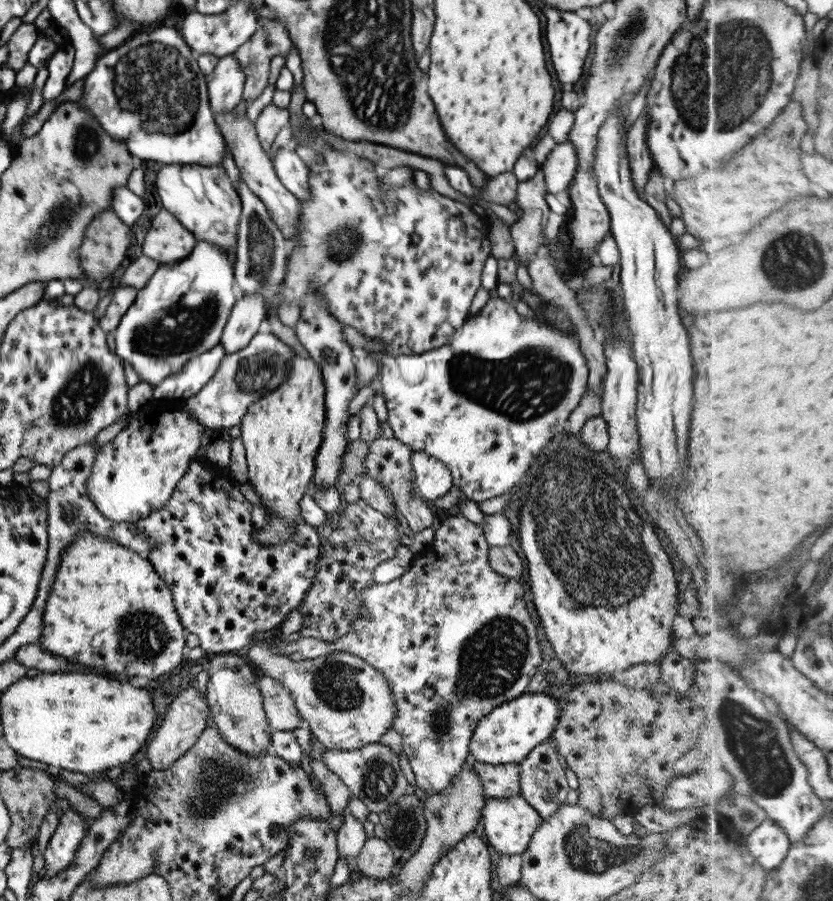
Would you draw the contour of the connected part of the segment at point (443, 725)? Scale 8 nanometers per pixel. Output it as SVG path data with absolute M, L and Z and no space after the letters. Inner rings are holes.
M459 514L440 515L433 527L433 538L429 548L423 554L419 554L417 558L410 560L409 568L399 578L395 578L395 580L391 580L386 584L371 584L371 586L362 591L358 598L364 612L356 616L354 624L353 622L350 624L350 630L339 637L338 640L322 642L315 638L299 636L295 642L288 642L282 635L272 635L269 632L263 635L263 637L267 636L267 640L274 646L274 650L284 656L298 652L301 654L302 659L313 659L343 652L357 656L366 664L371 665L371 668L375 668L379 674L383 674L383 678L387 678L387 686L391 688L391 694L393 694L391 702L395 704L395 710L397 710L390 728L401 735L402 752L407 757L409 766L414 774L415 785L426 793L425 797L431 796L435 792L443 792L451 784L449 780L453 780L461 772L463 762L469 759L469 741L471 741L473 728L478 725L483 716L489 715L491 709L525 693L527 683L538 671L538 666L542 662L542 653L539 651L538 641L535 638L535 626L530 622L529 612L527 612L523 601L523 588L515 579L507 579L507 577L501 576L489 568L489 564L487 564L487 549L489 549L489 546L483 536L480 525L469 522Z

